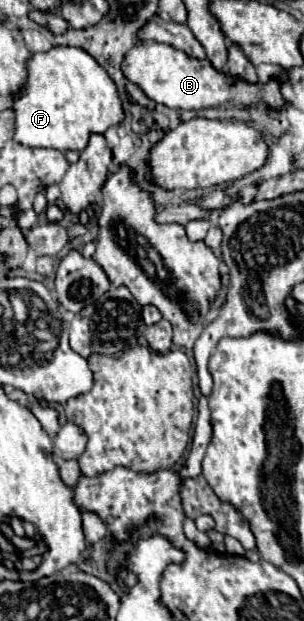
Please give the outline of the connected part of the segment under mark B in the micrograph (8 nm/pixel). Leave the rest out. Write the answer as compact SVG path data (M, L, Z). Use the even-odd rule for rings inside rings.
M137 43L123 61L123 73L129 81L137 83L145 95L165 107L173 109L207 109L225 103L233 105L255 105L265 103L271 109L283 109L287 103L279 91L279 79L269 79L267 83L247 83L241 77L233 77L221 69L215 69L209 59L195 59L187 53L165 45L165 43Z

